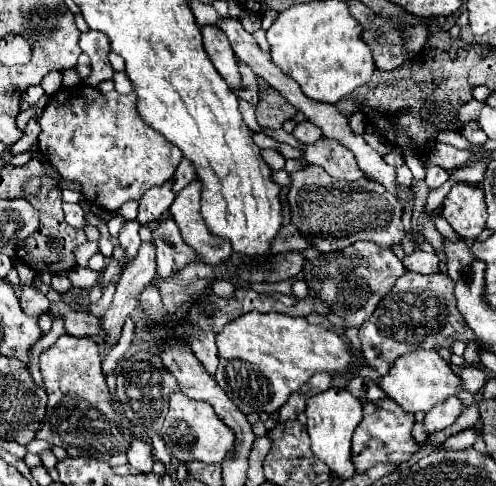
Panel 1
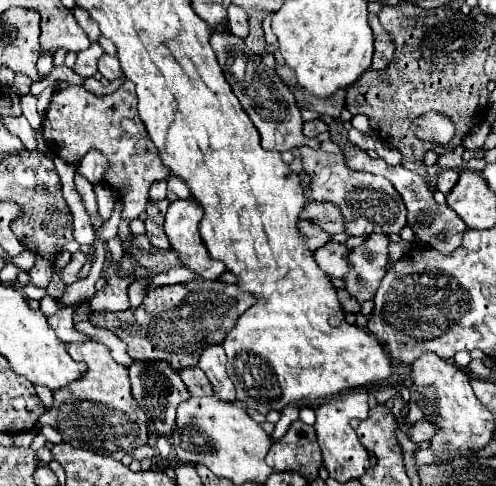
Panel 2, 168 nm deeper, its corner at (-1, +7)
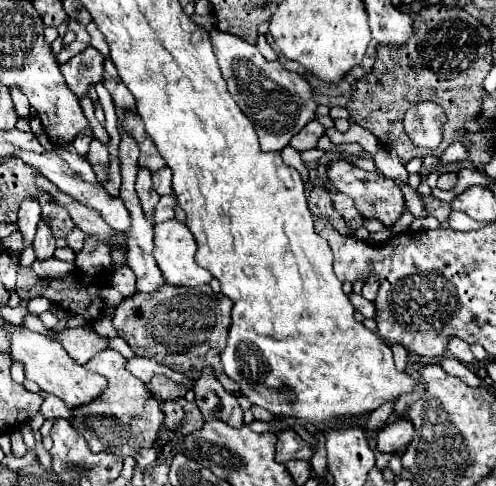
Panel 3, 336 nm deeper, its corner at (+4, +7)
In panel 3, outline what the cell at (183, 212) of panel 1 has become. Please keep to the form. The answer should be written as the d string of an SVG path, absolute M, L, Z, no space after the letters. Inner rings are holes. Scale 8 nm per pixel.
M162 221L154 225L156 251L154 257L166 283L196 287L212 281L212 273L198 267L194 261L196 241L182 221Z

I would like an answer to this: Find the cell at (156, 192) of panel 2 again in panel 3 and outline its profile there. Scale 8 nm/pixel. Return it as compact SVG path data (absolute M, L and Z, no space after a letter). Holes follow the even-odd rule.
M168 167L156 171L156 173L152 175L152 187L154 187L154 191L156 191L158 195L172 193L172 183L170 183L170 179L172 179L172 173L168 171Z

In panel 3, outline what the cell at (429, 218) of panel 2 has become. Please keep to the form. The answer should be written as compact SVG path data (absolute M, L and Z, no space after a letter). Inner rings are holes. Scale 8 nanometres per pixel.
M396 179L396 183L398 183L398 187L400 187L402 193L404 193L406 211L410 211L410 213L414 215L414 219L426 219L426 217L428 217L428 211L426 211L426 205L424 205L422 195L420 195L416 189L412 189L408 183L400 181L400 179Z

